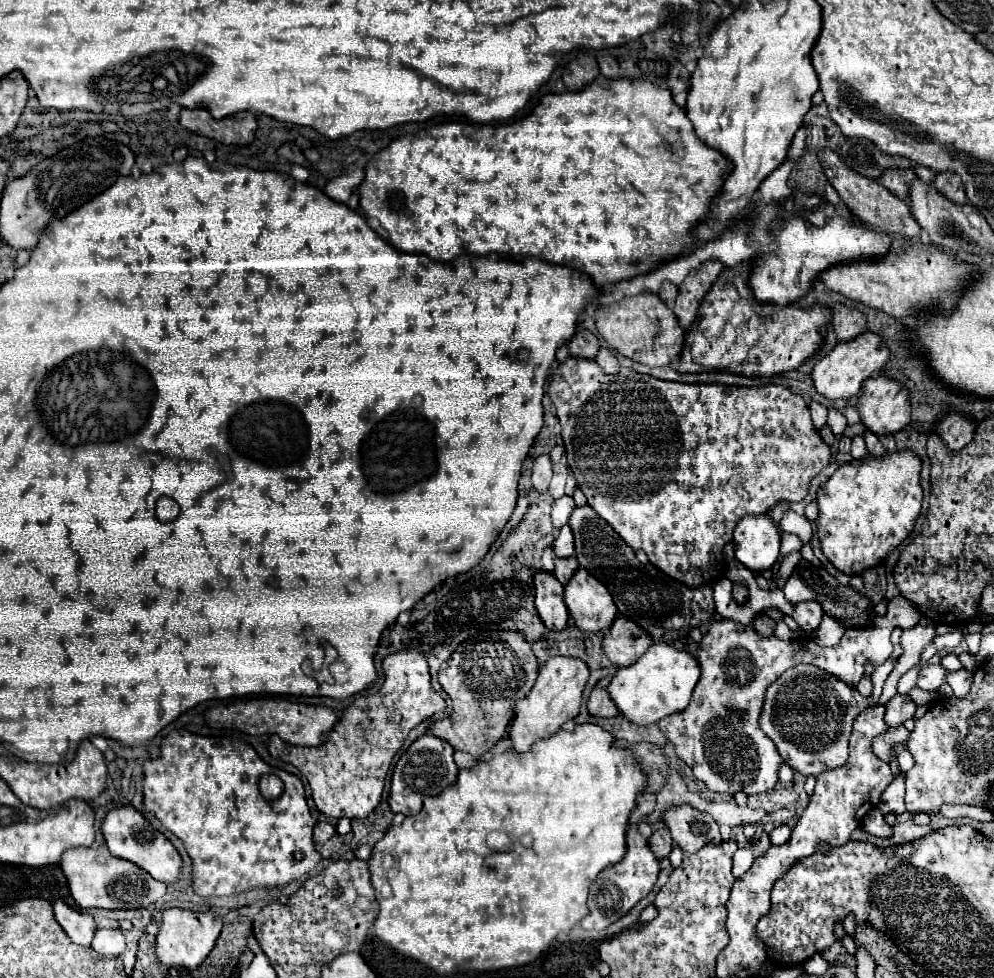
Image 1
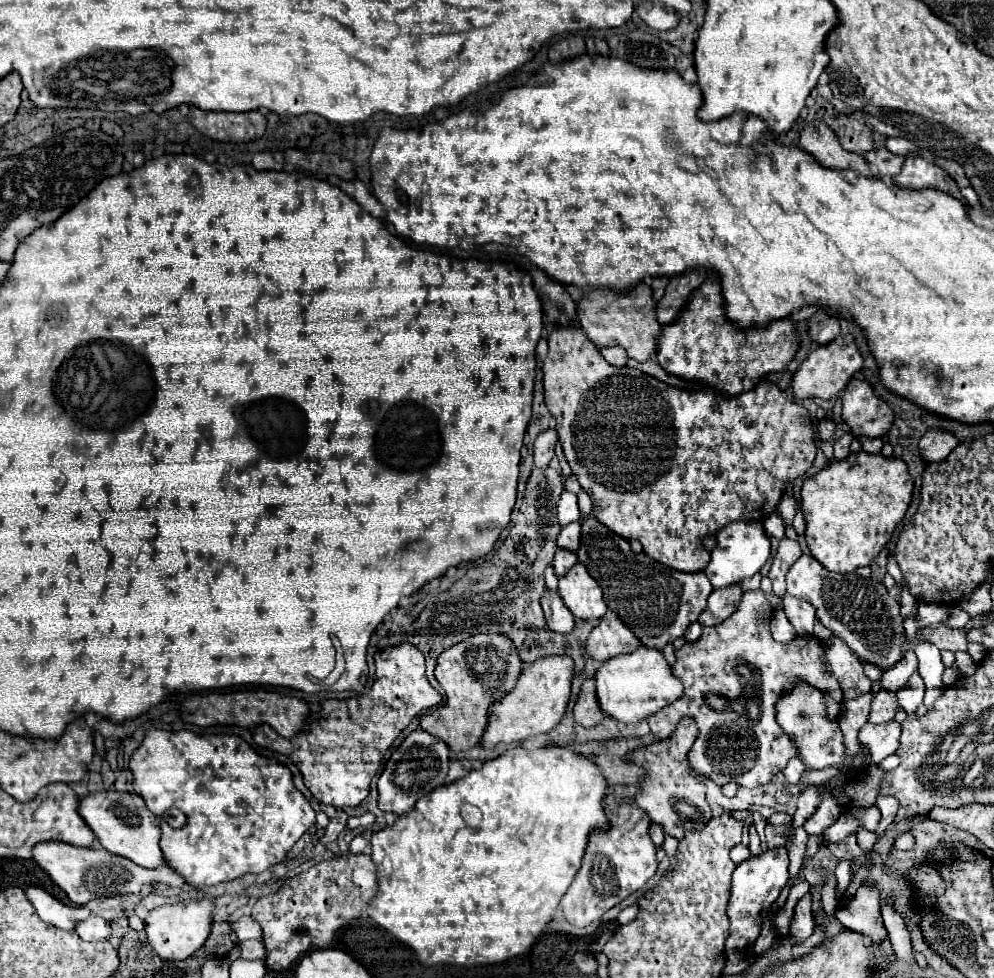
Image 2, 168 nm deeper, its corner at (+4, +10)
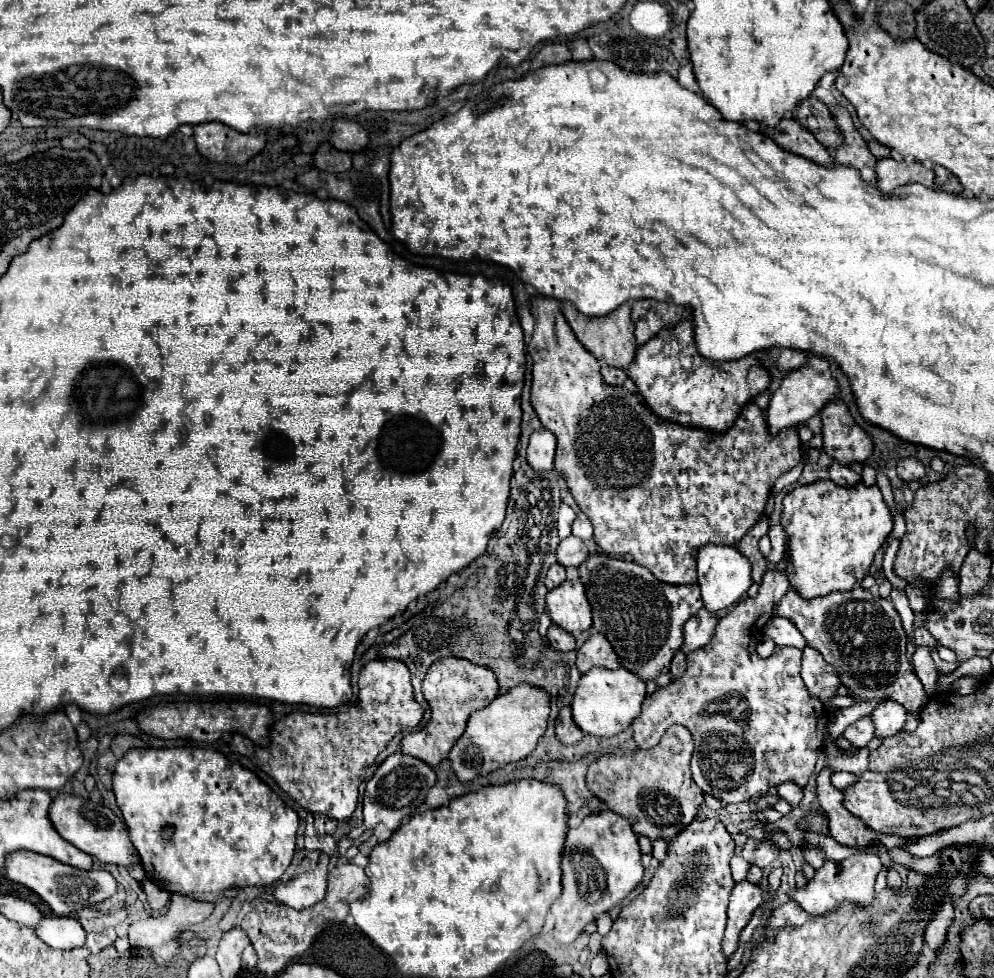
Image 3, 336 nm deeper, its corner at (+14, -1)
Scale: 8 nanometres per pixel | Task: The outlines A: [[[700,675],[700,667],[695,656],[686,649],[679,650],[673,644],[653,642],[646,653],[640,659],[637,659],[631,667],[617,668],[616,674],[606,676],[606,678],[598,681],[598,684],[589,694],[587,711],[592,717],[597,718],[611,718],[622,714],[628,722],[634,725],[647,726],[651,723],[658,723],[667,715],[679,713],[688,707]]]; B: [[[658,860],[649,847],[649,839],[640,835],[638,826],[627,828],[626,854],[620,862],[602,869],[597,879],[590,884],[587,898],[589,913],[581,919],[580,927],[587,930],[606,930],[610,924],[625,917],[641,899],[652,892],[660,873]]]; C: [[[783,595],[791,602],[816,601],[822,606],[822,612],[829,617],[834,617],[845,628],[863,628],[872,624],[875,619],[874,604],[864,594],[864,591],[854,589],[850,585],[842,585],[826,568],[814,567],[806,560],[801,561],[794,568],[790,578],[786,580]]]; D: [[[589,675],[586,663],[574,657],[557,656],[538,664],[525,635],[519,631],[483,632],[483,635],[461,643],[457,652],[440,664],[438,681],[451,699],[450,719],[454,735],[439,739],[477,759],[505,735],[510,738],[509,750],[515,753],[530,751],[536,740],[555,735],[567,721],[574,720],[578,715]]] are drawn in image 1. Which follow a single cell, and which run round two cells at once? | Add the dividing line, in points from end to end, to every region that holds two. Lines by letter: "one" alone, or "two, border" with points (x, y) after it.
A: two, border (611, 676), (606, 686), (607, 695), (619, 713)
B: one
C: one
D: two, border (539, 664), (537, 676), (529, 691), (512, 707), (512, 718), (506, 734)

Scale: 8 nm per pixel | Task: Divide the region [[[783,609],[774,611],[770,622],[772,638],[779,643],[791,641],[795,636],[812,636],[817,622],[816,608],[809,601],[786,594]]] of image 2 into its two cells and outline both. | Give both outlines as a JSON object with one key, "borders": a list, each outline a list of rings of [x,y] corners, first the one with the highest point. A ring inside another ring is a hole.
{"borders":[[[[786,594],[783,597],[784,614],[797,635],[812,636],[813,629],[817,622],[816,608],[809,601],[800,599],[799,597],[791,597]]],[[[776,610],[773,614],[770,622],[772,638],[779,641],[779,643],[786,643],[794,639],[797,633],[794,626],[790,624],[788,617],[784,614],[784,610]]]]}

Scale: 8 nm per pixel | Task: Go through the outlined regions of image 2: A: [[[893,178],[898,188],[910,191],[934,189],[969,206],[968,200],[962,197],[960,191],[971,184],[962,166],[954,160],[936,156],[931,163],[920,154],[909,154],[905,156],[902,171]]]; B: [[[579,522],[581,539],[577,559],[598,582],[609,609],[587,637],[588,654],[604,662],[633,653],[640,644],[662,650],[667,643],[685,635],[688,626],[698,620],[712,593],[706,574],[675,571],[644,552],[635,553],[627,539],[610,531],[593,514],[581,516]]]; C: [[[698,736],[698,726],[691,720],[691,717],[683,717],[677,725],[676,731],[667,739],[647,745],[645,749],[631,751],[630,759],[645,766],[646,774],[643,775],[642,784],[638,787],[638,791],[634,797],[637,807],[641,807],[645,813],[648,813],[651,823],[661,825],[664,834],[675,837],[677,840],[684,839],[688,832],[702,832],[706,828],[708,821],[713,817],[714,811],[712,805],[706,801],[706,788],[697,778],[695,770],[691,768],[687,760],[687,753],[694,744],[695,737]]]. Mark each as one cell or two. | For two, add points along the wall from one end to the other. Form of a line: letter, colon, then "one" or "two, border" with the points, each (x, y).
A: two, border (933, 163), (941, 168), (960, 189)
B: two, border (609, 611), (613, 610), (641, 643)
C: one

